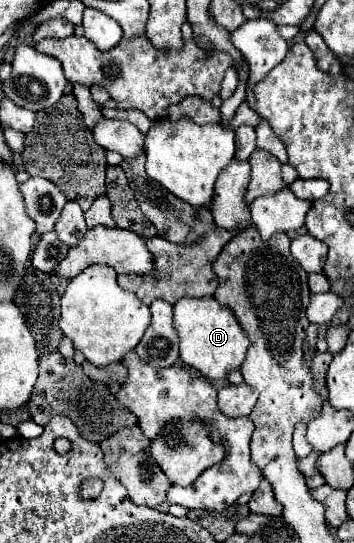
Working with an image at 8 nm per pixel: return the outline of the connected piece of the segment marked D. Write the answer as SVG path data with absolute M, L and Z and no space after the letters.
M181 298L173 304L173 328L179 336L179 358L183 364L199 370L209 380L225 380L227 374L241 366L249 338L241 330L233 312L215 298Z

